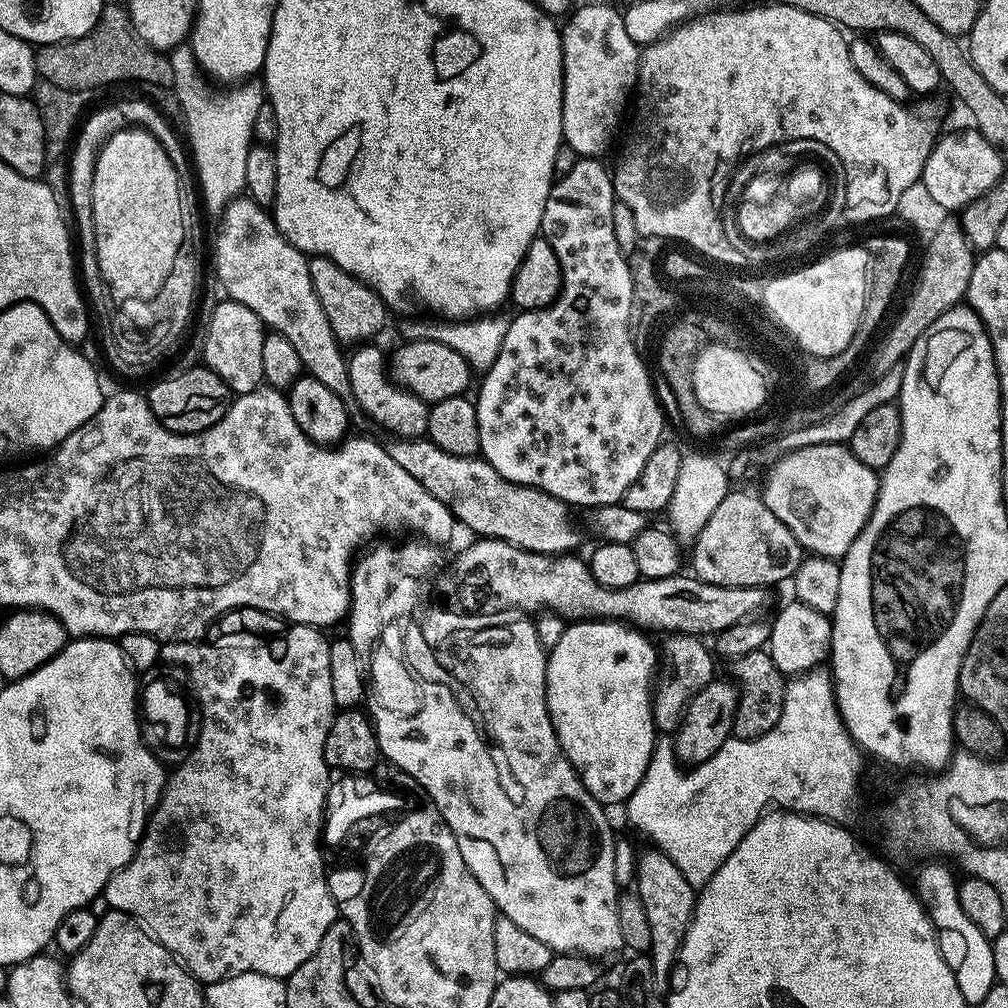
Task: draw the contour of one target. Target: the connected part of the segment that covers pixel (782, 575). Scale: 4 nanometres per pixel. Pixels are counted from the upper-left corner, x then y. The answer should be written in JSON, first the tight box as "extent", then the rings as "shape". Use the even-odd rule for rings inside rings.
{"extent":[692,490,802,588],"shape":[[[729,490],[726,498],[718,502],[718,507],[714,509],[714,514],[702,526],[702,530],[694,537],[692,548],[692,568],[701,580],[714,586],[734,586],[735,588],[763,588],[791,581],[796,575],[798,566],[802,559],[802,549],[798,538],[781,520],[776,520],[774,514],[764,505],[763,499],[759,495],[747,496],[744,492]]]}

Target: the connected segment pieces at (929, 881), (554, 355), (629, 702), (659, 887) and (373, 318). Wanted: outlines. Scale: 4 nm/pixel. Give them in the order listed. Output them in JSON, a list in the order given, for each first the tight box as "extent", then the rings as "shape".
[{"extent":[914,863,998,1006],"shape":[[[932,863],[936,864],[922,865],[920,873],[916,876],[916,884],[914,883],[916,898],[937,929],[944,931],[945,928],[948,932],[957,932],[960,935],[960,940],[964,943],[964,953],[960,956],[960,965],[957,963],[954,968],[956,981],[958,990],[962,990],[965,1005],[975,1006],[982,1002],[986,998],[986,994],[990,993],[991,988],[998,983],[994,970],[992,941],[982,934],[982,930],[978,930],[978,926],[974,926],[970,922],[970,918],[966,918],[966,914],[962,910],[962,902],[958,902],[956,893],[958,876],[947,868],[947,866],[949,867],[947,863]]]},{"extent":[474,158,664,510],"shape":[[[596,158],[577,159],[574,170],[570,174],[559,177],[553,183],[546,210],[542,210],[540,236],[550,246],[554,246],[554,254],[558,254],[558,262],[562,266],[562,286],[555,302],[548,308],[539,308],[533,312],[520,312],[513,315],[508,322],[506,338],[502,341],[502,350],[498,350],[498,358],[494,366],[490,366],[483,373],[480,393],[474,396],[476,413],[478,414],[478,434],[480,435],[479,455],[494,466],[502,478],[515,484],[530,486],[558,498],[569,506],[577,504],[580,508],[595,510],[607,504],[619,504],[624,499],[626,490],[638,474],[642,474],[642,466],[646,466],[646,458],[654,454],[654,450],[661,444],[664,432],[664,412],[656,401],[656,392],[652,389],[652,380],[648,377],[648,368],[636,349],[637,341],[632,332],[633,326],[633,293],[631,274],[628,269],[628,257],[618,250],[618,242],[614,242],[614,206],[616,205],[616,189],[612,186],[609,169],[600,165]]]},{"extent":[546,620,658,806],"shape":[[[581,620],[569,623],[561,641],[547,653],[546,702],[554,734],[582,786],[605,806],[623,805],[638,790],[658,739],[652,717],[658,648],[644,636],[647,635],[641,629],[618,620]]]},{"extent":[634,852,697,990],"shape":[[[664,852],[639,853],[635,866],[634,891],[642,898],[642,906],[646,909],[646,919],[650,925],[650,946],[648,952],[654,966],[654,982],[661,990],[667,989],[668,975],[678,964],[680,947],[692,920],[692,911],[696,908],[697,889],[692,887],[686,878],[682,878],[682,870],[666,858]]]},{"extent":[308,256,390,346],"shape":[[[325,256],[311,257],[308,269],[314,282],[314,294],[318,294],[322,310],[326,310],[326,318],[330,318],[330,330],[334,330],[337,342],[342,346],[359,346],[375,341],[375,336],[387,326],[388,316],[390,317],[390,310],[379,294],[358,278],[346,274],[342,266]]]}]

